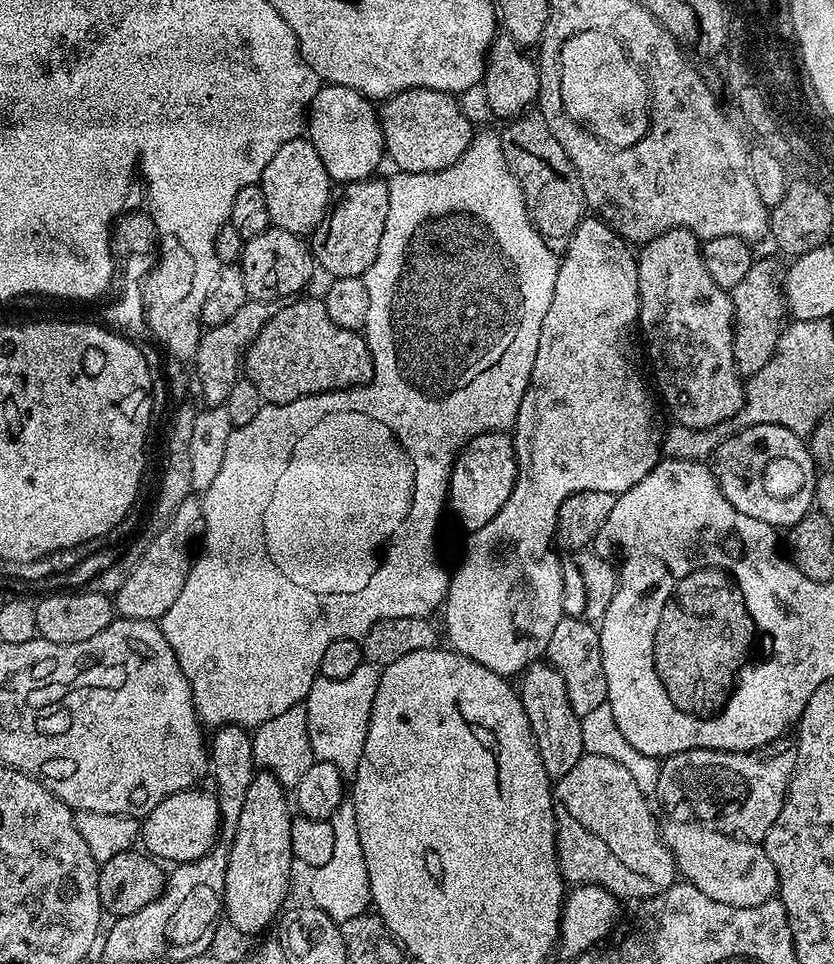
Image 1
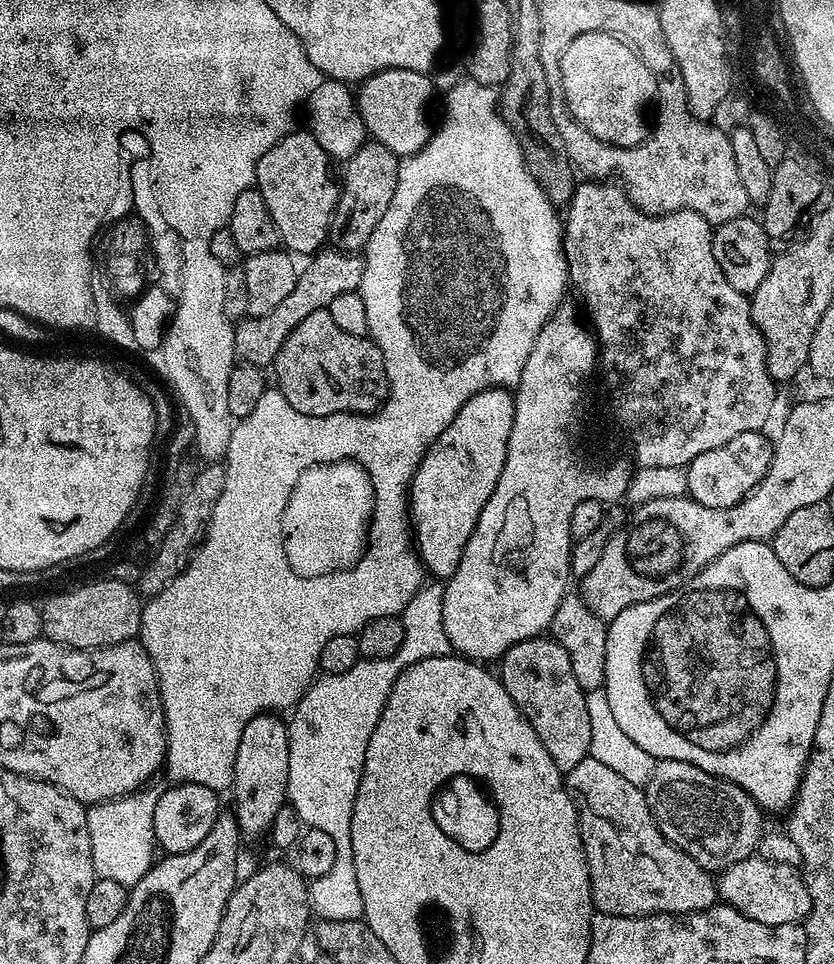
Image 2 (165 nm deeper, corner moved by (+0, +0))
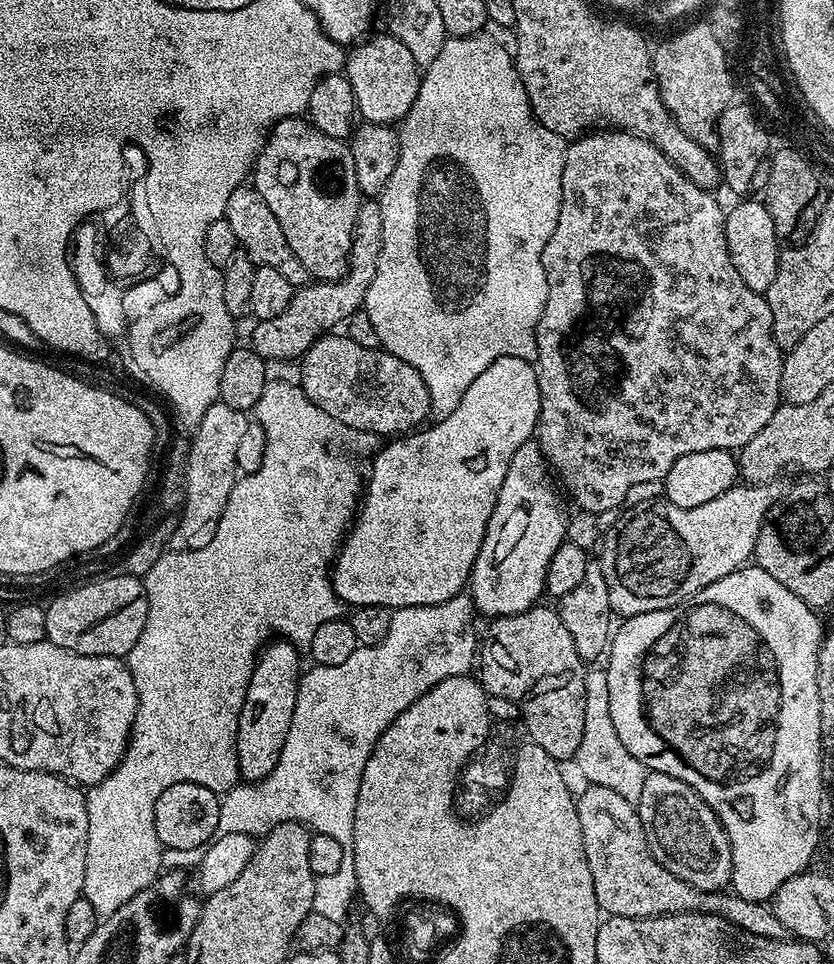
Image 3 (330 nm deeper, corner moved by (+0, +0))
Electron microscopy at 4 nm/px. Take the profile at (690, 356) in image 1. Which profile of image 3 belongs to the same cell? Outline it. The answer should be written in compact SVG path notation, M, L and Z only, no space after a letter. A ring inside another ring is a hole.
M592 130L583 136L575 137L565 147L564 165L562 166L562 206L558 214L558 226L554 226L554 234L550 238L550 242L546 242L546 246L542 250L542 266L546 274L548 301L542 310L542 318L536 327L536 355L534 357L534 364L541 397L540 420L536 424L535 435L538 437L540 449L545 460L548 461L551 471L557 477L560 475L564 479L565 486L568 487L569 494L576 496L575 507L577 509L594 513L617 510L624 504L626 494L630 494L630 486L638 486L642 482L663 480L664 475L670 470L670 466L674 466L674 462L678 462L678 458L682 458L686 454L694 454L698 450L726 450L727 452L732 452L733 450L744 448L746 442L750 442L750 438L754 438L754 434L758 434L758 430L762 430L762 426L766 426L766 422L770 422L774 410L779 408L782 403L780 383L782 382L784 356L782 355L780 345L777 344L772 333L770 306L768 305L767 299L761 293L750 290L746 286L746 282L742 282L742 278L738 278L738 270L734 270L734 262L730 262L730 254L726 250L726 238L724 237L724 218L726 212L723 207L720 209L719 202L712 195L713 193L709 189L699 188L697 184L690 182L682 174L682 170L678 170L678 166L674 166L672 159L666 154L662 154L662 150L658 150L658 146L654 146L646 138L638 138L629 132L619 130Z

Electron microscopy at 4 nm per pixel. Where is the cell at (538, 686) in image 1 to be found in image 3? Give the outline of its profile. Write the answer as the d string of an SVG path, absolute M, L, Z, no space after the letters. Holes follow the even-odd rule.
M537 606L527 608L513 616L498 616L491 621L488 633L483 633L478 648L478 679L489 697L501 696L504 700L513 700L520 707L519 719L524 721L527 735L546 754L558 762L571 761L578 746L582 746L582 730L586 730L586 675L585 661L581 660L574 642L570 639L570 630L562 626L562 618L555 607Z

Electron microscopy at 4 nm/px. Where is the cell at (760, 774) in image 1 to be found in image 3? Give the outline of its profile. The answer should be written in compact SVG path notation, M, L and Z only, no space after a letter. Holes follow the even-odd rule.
M649 772L646 786L642 786L638 811L644 832L648 835L652 857L663 868L670 870L670 874L682 878L682 882L690 882L690 886L703 892L718 892L729 887L732 878L732 847L726 830L721 826L711 806L694 789L686 786L686 782L670 778L670 774Z

